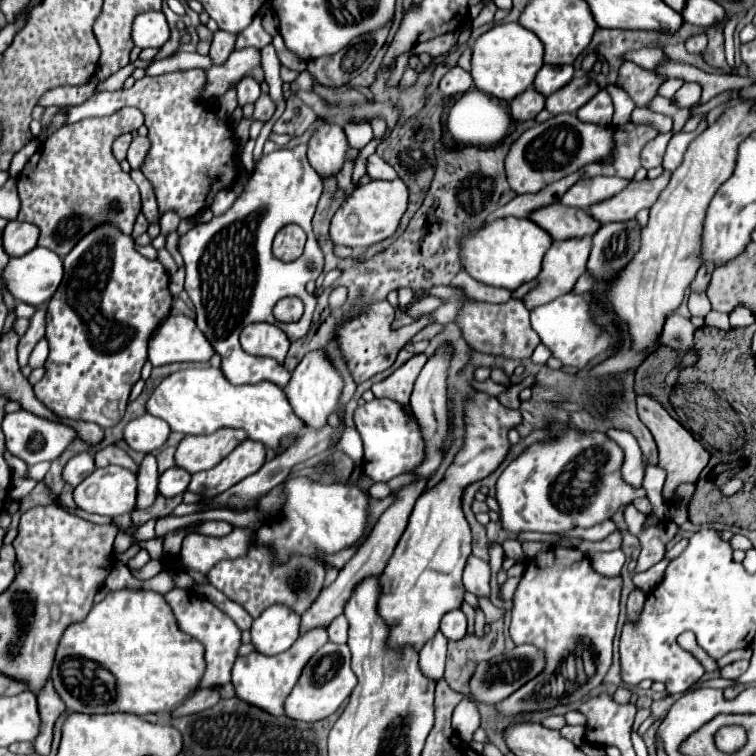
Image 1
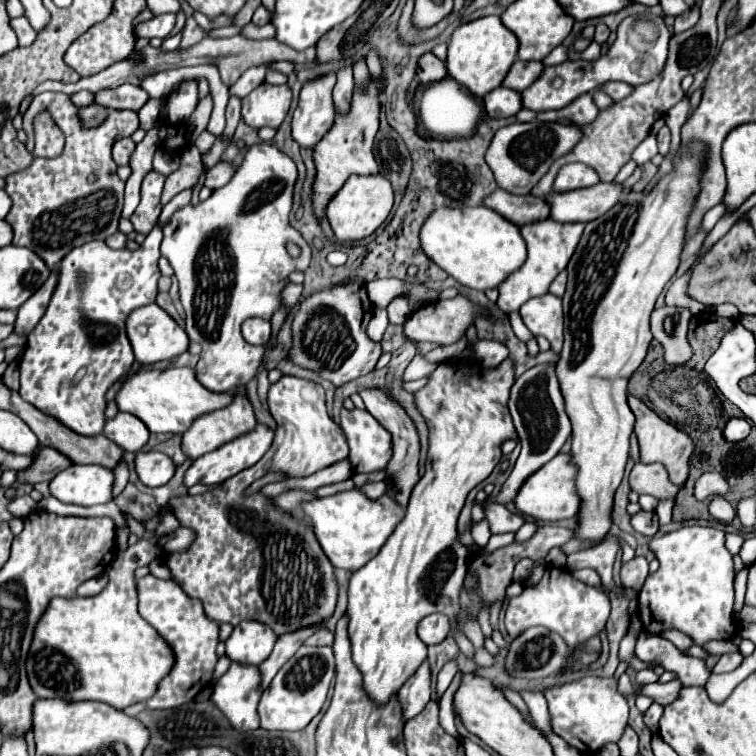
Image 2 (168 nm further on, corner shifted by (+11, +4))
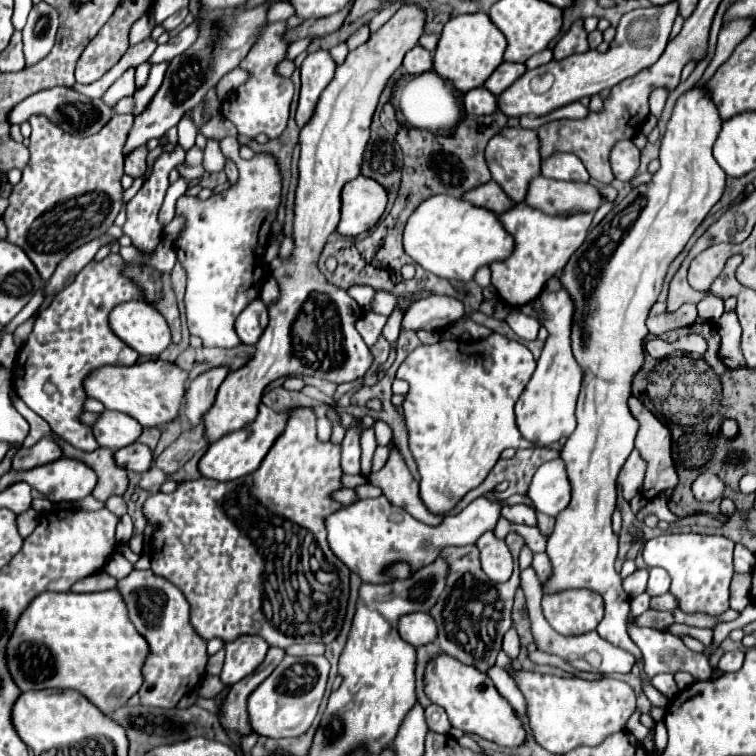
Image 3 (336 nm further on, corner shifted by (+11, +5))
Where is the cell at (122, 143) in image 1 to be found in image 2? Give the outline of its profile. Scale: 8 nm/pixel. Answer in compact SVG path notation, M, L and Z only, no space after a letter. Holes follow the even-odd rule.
M125 137L125 139L119 139L115 145L113 145L113 159L117 165L129 165L129 159L131 159L131 153L135 151L135 143L133 139Z

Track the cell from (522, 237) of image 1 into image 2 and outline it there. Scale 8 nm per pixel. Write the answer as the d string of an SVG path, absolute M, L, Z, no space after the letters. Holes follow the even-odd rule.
M483 205L433 211L419 231L419 243L421 251L447 275L479 291L497 287L507 275L517 271L527 257L519 227Z

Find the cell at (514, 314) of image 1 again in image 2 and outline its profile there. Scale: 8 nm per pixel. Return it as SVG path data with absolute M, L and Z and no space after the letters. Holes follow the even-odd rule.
M463 295L439 299L415 309L403 325L403 335L409 341L451 345L467 331L471 323L475 323L477 317L479 309Z

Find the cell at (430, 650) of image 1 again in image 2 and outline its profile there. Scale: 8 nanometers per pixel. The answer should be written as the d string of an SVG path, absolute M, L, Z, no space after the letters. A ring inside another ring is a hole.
M427 661L401 687L397 699L401 703L401 711L403 711L405 721L413 719L415 715L419 715L425 709L425 705L431 701L431 671L429 671Z

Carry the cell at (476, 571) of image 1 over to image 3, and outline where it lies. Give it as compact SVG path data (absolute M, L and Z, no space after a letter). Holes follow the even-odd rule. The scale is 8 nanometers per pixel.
M503 650L497 655L497 666L515 674L517 686L527 700L527 716L535 740L553 754L567 754L579 746L599 746L607 736L625 730L627 720L635 712L633 688L621 680L609 676L599 680L583 680L575 676L559 678L513 670L509 656Z

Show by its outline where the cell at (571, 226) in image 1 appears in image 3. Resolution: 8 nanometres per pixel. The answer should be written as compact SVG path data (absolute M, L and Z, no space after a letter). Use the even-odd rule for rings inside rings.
M493 180L487 182L485 186L479 186L477 190L469 190L469 194L465 194L465 200L475 206L495 212L497 216L503 212L509 212L515 206L515 202Z

